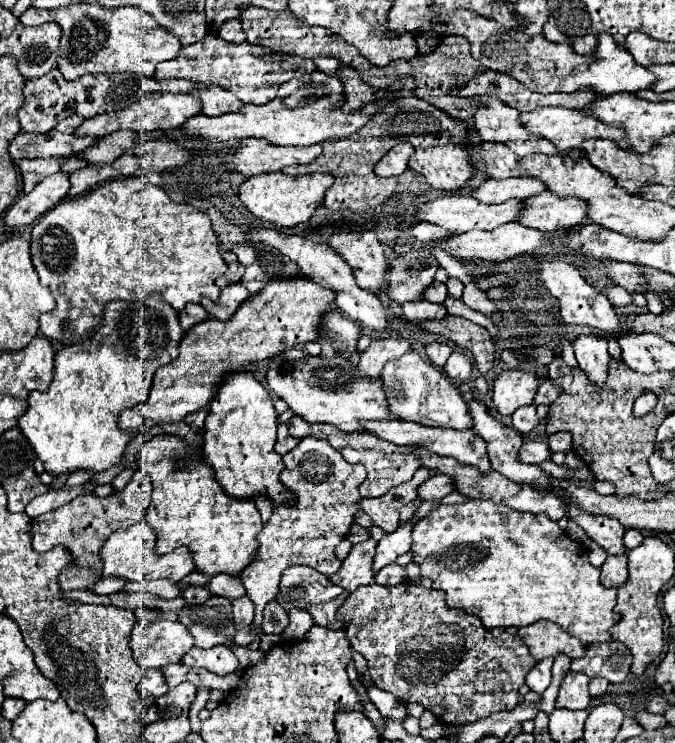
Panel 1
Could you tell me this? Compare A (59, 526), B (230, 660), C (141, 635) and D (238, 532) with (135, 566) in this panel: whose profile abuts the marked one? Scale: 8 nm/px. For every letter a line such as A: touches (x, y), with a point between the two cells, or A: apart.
A: touches (106, 541)
B: apart
C: apart
D: touches (172, 550)

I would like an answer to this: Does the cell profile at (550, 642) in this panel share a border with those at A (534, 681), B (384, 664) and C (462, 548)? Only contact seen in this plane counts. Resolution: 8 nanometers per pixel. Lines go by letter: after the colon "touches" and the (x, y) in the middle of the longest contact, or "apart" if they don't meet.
A: touches (546, 657)
B: touches (529, 650)
C: touches (558, 627)

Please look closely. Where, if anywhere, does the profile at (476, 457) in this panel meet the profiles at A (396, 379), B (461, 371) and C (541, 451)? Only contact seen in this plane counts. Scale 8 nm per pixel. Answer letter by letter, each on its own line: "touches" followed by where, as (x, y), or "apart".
A: touches (431, 425)
B: apart
C: apart

